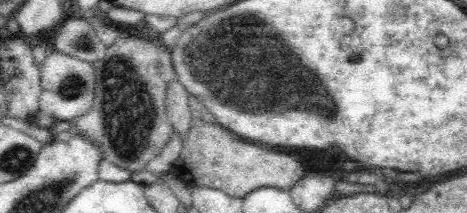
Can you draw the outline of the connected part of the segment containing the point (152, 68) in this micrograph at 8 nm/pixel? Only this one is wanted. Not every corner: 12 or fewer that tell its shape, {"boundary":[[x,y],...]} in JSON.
{"boundary":[[120,36],[92,63],[77,130],[115,166],[141,170],[174,133],[173,59]]}

